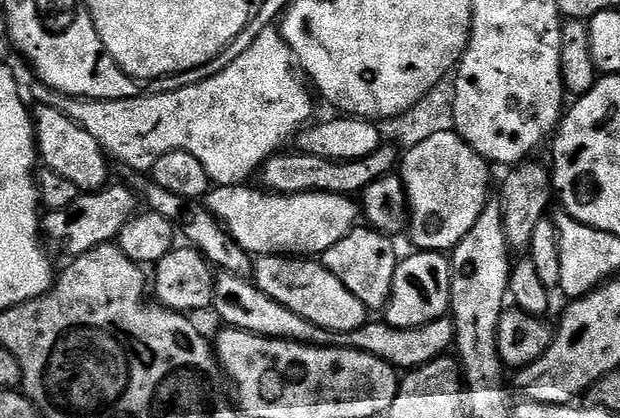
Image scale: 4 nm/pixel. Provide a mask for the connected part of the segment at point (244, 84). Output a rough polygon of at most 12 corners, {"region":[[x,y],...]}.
{"region":[[277,28],[220,75],[88,101],[41,83],[115,162],[194,155],[244,185],[314,113]]}

